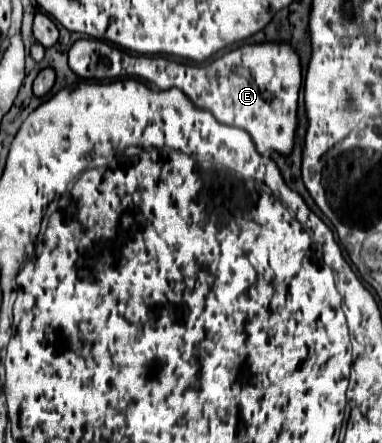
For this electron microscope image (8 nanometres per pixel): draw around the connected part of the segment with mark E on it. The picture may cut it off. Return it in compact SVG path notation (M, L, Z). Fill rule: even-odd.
M76 40L68 52L68 64L80 78L112 80L138 76L160 90L180 88L198 108L210 110L220 124L244 128L260 154L268 150L292 152L302 76L300 60L288 44L246 44L210 64L182 64L162 56L130 54L100 40Z

